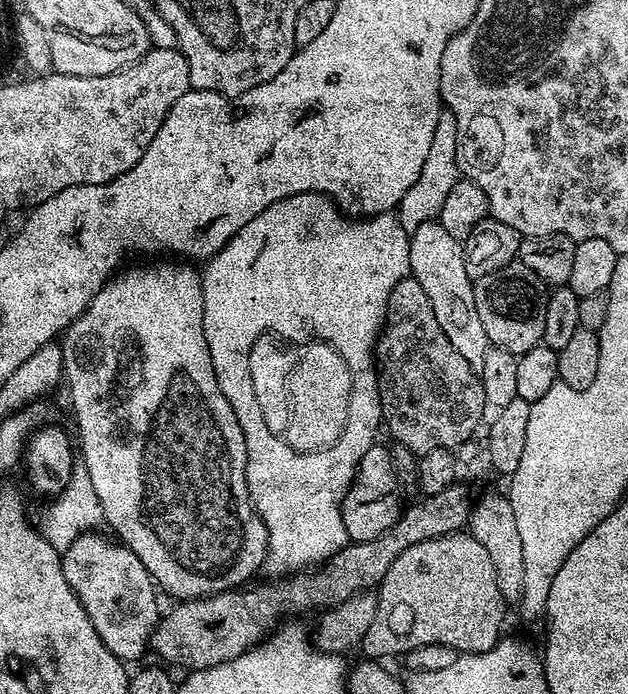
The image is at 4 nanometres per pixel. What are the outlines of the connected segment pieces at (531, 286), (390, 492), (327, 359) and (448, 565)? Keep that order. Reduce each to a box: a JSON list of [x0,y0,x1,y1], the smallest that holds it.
[[474,262,549,358],[342,442,402,544],[284,341,354,452],[362,531,506,658]]

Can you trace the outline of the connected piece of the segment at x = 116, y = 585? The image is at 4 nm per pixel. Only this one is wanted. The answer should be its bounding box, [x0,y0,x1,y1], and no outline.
[62,531,162,662]

